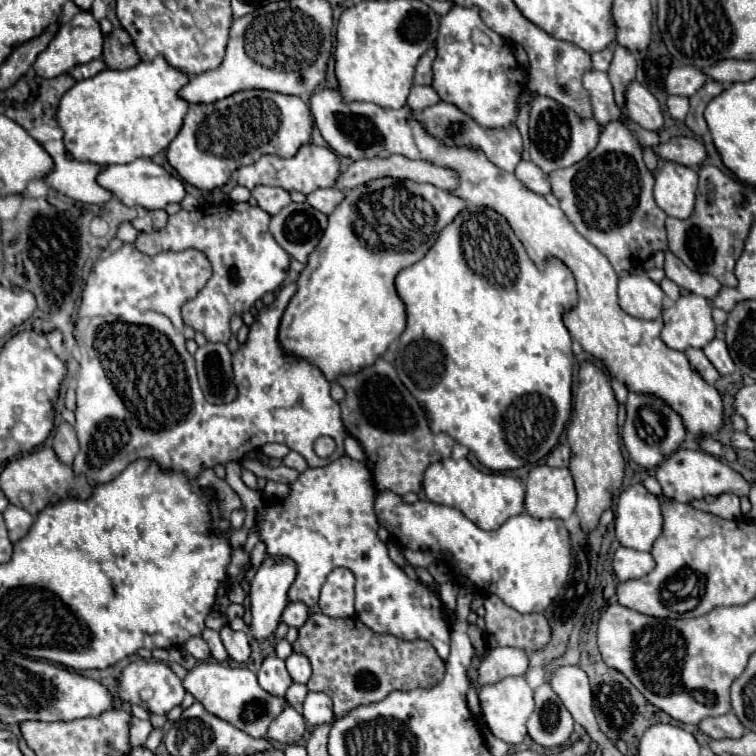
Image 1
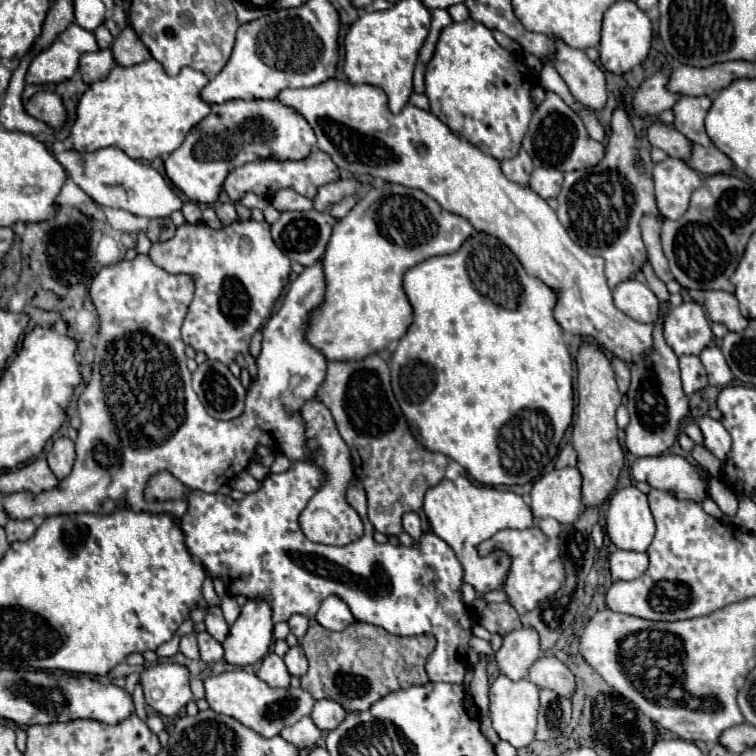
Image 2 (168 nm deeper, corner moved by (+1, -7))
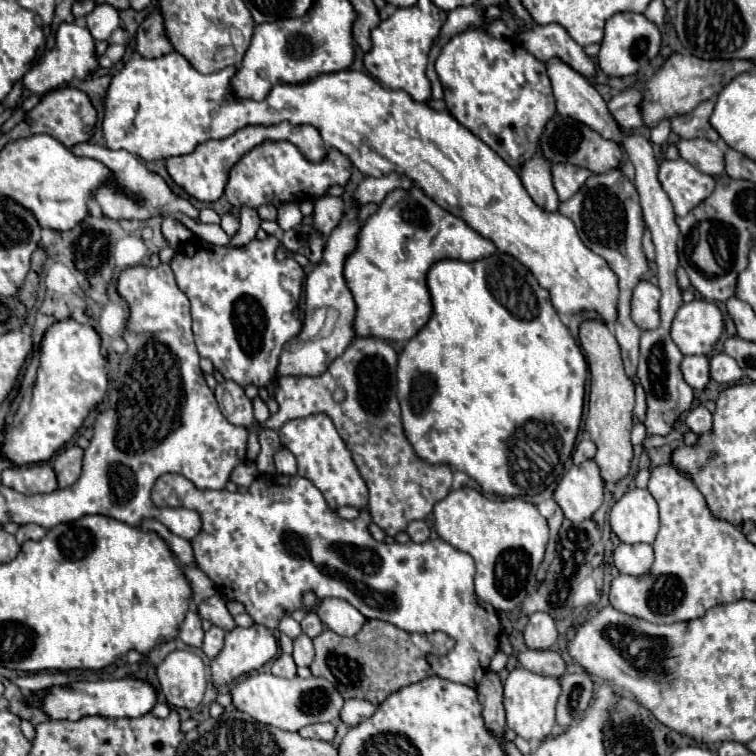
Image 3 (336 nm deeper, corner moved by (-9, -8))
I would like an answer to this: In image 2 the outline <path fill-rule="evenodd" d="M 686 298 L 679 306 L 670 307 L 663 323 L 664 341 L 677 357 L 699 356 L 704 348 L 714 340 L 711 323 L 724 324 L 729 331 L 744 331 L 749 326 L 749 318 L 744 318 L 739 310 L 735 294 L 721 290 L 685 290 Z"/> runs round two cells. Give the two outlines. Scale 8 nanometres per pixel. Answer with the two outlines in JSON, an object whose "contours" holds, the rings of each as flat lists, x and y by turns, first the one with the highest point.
{"contours":[[[685,290,685,294,703,305,711,323,724,324,735,332,749,326,749,318,742,316,735,294,721,290]],[[688,297,679,306,669,308,663,335,677,357,699,356,714,340,711,321,703,305]]]}

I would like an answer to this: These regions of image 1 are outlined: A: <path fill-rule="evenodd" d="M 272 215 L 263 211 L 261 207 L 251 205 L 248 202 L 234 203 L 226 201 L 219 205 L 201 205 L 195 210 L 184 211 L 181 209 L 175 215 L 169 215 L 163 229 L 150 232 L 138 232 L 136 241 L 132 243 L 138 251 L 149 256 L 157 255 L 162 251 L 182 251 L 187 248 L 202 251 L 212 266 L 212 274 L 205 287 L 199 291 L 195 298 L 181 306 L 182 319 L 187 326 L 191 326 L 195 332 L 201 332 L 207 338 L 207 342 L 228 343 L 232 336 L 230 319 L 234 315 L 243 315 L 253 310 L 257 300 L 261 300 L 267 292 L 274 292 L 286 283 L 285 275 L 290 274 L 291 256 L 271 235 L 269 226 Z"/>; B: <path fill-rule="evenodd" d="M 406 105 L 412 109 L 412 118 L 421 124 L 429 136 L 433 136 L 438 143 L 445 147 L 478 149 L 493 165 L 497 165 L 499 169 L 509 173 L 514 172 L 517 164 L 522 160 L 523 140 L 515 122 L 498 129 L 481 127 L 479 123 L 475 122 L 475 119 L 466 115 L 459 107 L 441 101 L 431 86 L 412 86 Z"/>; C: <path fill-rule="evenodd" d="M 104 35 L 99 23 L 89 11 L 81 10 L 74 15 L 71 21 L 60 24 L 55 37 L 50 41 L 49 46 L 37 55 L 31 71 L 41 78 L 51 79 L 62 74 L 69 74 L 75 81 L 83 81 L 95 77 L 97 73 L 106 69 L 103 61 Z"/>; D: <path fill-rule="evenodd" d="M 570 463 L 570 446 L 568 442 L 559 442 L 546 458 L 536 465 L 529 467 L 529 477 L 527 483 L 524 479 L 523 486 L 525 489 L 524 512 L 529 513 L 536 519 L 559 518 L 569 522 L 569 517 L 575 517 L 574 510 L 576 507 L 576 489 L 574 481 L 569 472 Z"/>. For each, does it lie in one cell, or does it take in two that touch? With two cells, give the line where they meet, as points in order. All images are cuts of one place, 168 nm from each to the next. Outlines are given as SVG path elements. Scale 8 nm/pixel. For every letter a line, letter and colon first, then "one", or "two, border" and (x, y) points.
A: one
B: two, border (439, 99), (431, 106), (412, 110)
C: two, border (101, 58), (77, 64), (67, 73)
D: two, border (542, 461), (549, 466), (567, 468)

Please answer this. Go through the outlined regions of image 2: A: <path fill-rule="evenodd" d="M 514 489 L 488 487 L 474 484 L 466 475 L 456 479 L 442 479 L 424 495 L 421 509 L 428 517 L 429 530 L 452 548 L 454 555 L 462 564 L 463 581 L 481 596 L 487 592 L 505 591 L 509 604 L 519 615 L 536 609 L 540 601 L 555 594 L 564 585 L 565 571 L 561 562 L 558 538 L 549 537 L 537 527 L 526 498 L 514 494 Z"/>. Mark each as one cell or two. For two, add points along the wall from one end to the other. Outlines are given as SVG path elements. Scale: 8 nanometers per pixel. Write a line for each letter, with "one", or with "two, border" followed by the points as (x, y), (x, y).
A: two, border (535, 526), (499, 529), (478, 545), (481, 554), (501, 548), (510, 558), (503, 590)

